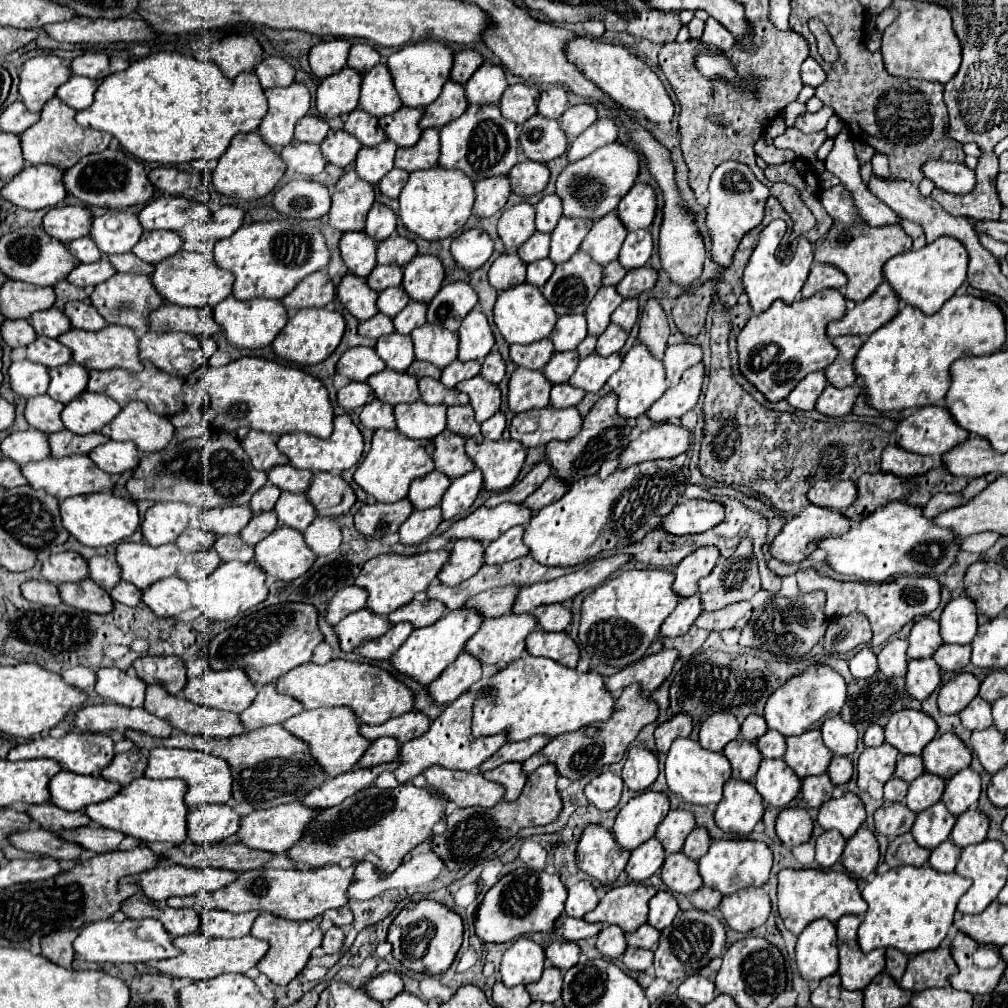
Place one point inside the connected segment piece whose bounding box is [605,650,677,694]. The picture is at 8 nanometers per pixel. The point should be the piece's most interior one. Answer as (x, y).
(649, 673)

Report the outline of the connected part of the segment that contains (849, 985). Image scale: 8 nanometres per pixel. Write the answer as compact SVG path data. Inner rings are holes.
M843 916L837 922L839 938L839 976L845 990L863 990L885 968L885 950L865 954L857 944L859 916Z

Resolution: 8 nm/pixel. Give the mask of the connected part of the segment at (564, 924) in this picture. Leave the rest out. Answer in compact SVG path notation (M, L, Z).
M561 916L557 920L557 932L565 940L571 940L571 942L577 942L581 938L597 936L601 932L601 928L603 928L603 924L599 924L599 922L589 924L585 920L577 920L577 918L569 918L569 916Z

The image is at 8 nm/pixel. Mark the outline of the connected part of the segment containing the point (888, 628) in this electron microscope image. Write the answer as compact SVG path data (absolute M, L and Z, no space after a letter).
M809 568L809 570L797 572L797 584L801 592L823 590L827 594L825 614L829 618L847 616L855 610L865 614L873 628L871 646L883 644L889 636L899 632L915 616L931 614L939 606L939 600L941 600L941 586L933 576L901 576L883 584L869 584L869 582L865 584L865 582L837 582L837 580L819 576L813 568Z

